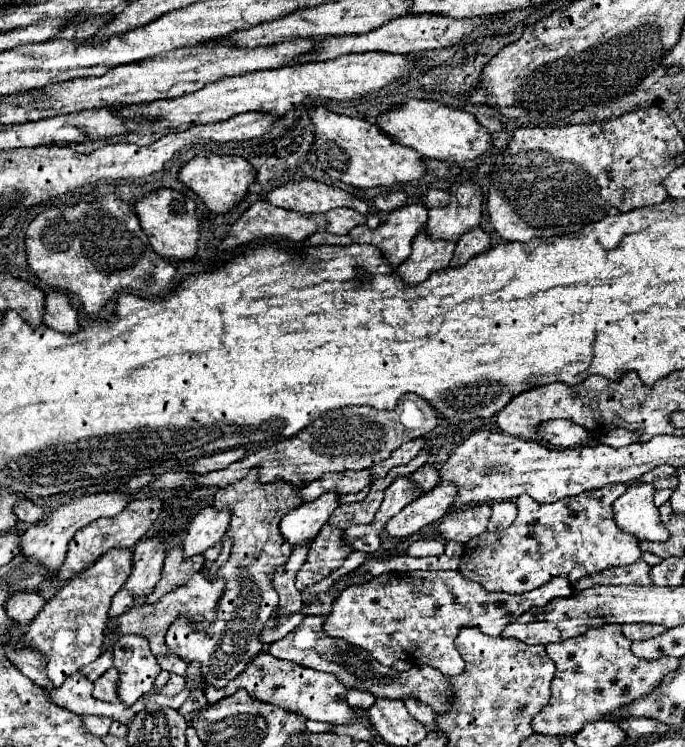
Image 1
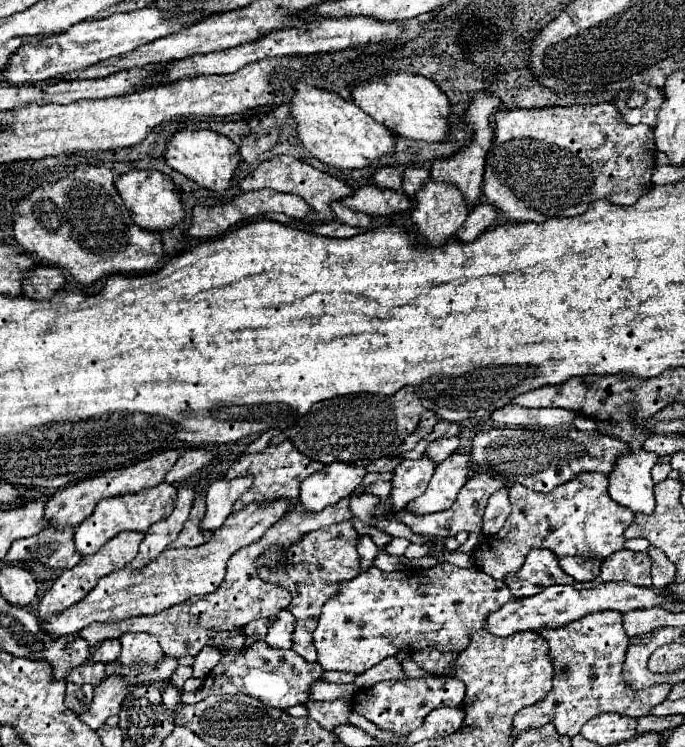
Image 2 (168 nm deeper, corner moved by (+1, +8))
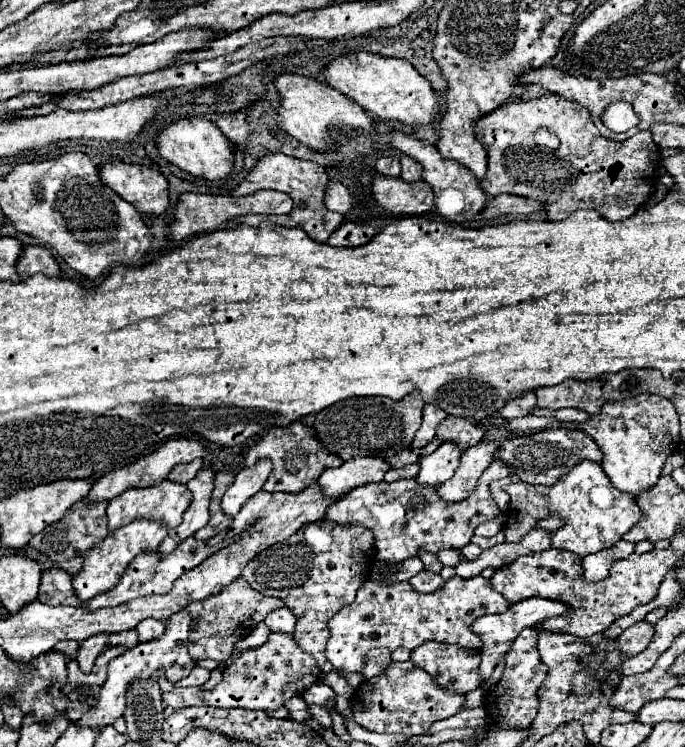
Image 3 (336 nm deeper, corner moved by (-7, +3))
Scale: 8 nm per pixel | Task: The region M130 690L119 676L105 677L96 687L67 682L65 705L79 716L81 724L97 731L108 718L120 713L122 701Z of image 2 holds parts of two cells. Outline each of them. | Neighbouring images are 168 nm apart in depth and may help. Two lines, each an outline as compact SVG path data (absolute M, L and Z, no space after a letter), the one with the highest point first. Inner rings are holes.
M119 676L105 677L103 682L95 687L93 700L85 713L79 715L81 724L88 725L92 731L97 731L105 721L120 713L122 701L132 690Z
M67 682L65 691L65 705L76 713L82 715L89 708L95 687L90 684L78 685Z

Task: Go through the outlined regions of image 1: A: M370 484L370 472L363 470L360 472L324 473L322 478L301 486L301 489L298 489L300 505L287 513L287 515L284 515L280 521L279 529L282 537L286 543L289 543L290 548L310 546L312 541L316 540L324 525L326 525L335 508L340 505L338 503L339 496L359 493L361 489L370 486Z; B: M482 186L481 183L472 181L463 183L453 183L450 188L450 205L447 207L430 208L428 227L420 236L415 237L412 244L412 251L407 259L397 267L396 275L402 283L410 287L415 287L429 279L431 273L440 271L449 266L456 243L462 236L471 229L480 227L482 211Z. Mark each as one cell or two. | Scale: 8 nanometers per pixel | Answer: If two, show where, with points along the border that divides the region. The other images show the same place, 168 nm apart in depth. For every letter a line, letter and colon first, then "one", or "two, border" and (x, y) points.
A: two, border (338, 496), (335, 492), (330, 491), (321, 494), (314, 500), (300, 502)
B: two, border (425, 230), (431, 239), (449, 240), (455, 244)

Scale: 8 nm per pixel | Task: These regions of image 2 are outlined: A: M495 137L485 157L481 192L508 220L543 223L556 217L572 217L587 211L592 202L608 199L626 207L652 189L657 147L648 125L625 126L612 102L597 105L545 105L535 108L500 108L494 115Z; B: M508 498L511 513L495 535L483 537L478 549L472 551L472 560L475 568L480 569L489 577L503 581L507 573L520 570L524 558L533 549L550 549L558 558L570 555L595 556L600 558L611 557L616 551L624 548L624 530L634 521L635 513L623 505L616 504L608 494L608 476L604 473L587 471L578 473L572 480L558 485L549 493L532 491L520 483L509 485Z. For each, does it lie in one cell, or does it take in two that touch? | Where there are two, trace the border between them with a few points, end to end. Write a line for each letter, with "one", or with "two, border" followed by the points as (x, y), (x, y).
A: one
B: one

